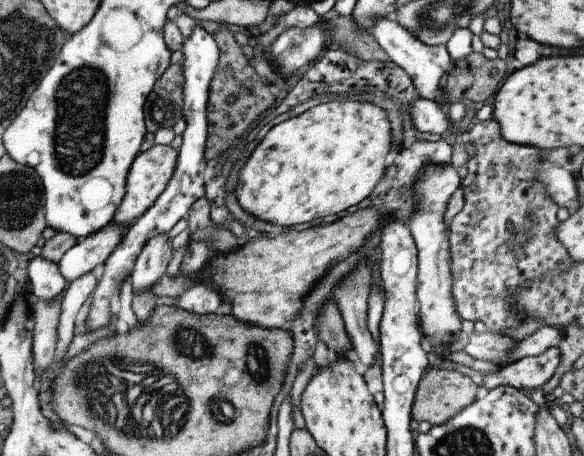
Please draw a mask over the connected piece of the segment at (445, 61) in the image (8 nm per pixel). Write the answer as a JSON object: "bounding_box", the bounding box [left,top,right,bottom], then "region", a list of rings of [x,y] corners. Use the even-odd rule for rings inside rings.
{"bounding_box":[371,16,452,102],"region":[[[393,16],[377,21],[376,26],[372,28],[371,33],[385,48],[385,51],[390,55],[392,62],[401,66],[412,77],[412,84],[417,90],[417,96],[421,99],[438,102],[438,97],[434,96],[434,94],[436,94],[436,88],[438,88],[438,80],[444,79],[444,74],[452,61],[446,50],[446,45],[437,44],[433,47],[429,47],[428,45],[422,44]]]}

